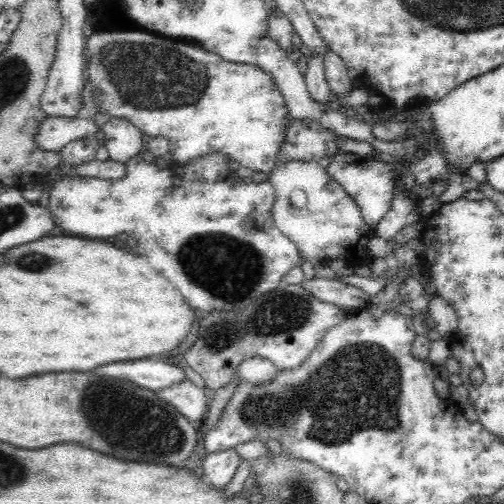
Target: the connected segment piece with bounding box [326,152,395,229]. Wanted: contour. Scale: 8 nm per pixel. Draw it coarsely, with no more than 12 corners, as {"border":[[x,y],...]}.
{"border":[[351,152],[332,157],[327,173],[376,229],[392,208],[388,163],[362,163]]}

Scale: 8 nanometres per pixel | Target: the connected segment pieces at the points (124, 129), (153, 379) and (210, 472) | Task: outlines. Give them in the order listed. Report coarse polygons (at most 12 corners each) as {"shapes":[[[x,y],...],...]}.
{"shapes":[[[128,119],[102,129],[109,159],[128,164],[143,133]],[[158,358],[98,366],[98,376],[120,378],[148,390],[185,379]],[[233,448],[207,453],[204,476],[224,488],[241,463]]]}

